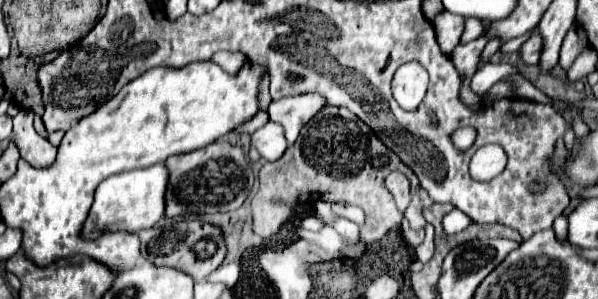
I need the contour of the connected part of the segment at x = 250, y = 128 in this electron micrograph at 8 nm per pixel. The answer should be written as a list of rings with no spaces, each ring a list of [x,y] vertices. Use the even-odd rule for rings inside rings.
[[[259,111],[259,115],[257,115],[257,117],[253,117],[253,119],[251,119],[247,125],[241,125],[237,131],[239,131],[239,133],[253,133],[255,129],[263,127],[267,121],[269,121],[267,111]]]

